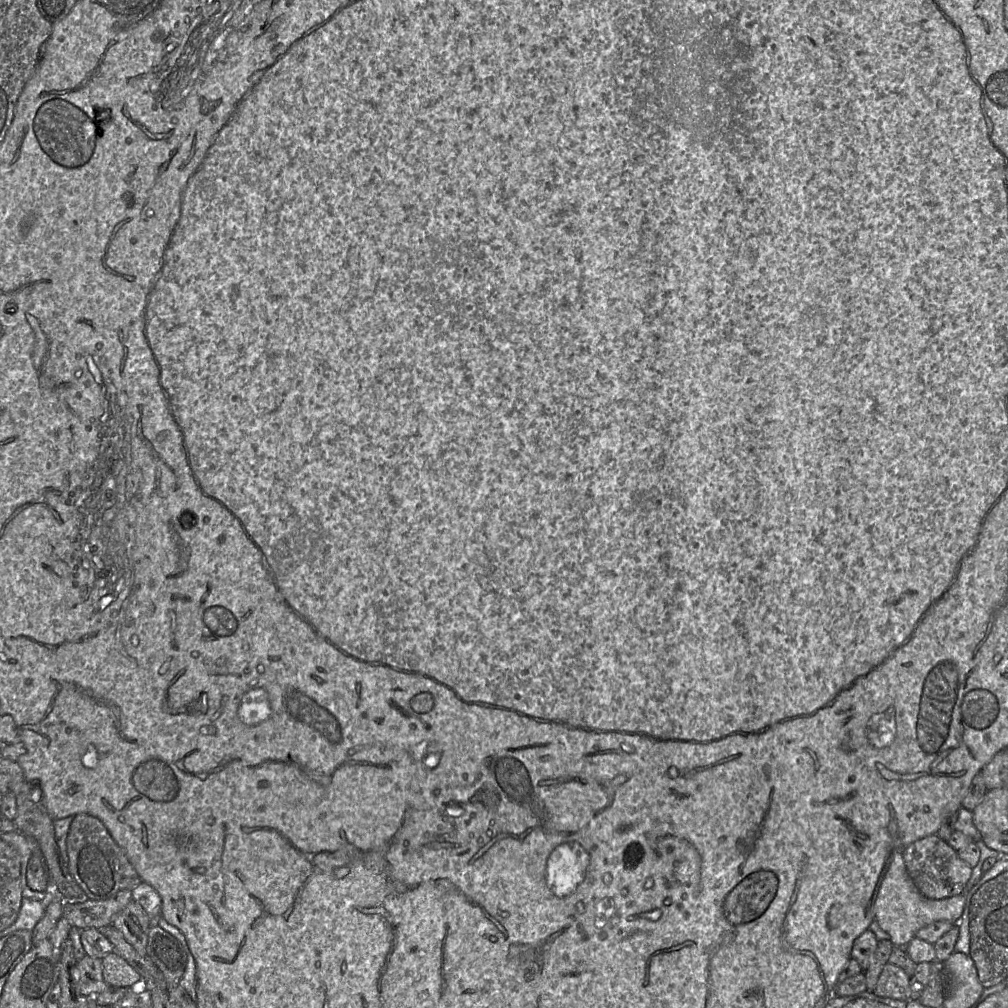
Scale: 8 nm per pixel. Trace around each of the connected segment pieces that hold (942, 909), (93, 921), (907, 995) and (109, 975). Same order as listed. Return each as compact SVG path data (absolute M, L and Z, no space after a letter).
M897 852L892 854L878 889L874 920L890 935L894 947L906 946L919 929L931 923L941 920L957 923L962 916L965 900L966 896L962 894L943 899L931 899L922 895L906 869L903 853Z
M121 890L104 900L89 899L85 902L64 902L62 917L72 927L79 929L110 926L117 916L133 900L130 890Z
M887 963L877 981L875 995L908 1001L913 995L912 979L902 968Z
M112 951L102 959L102 974L109 987L140 987L140 974L120 955Z

